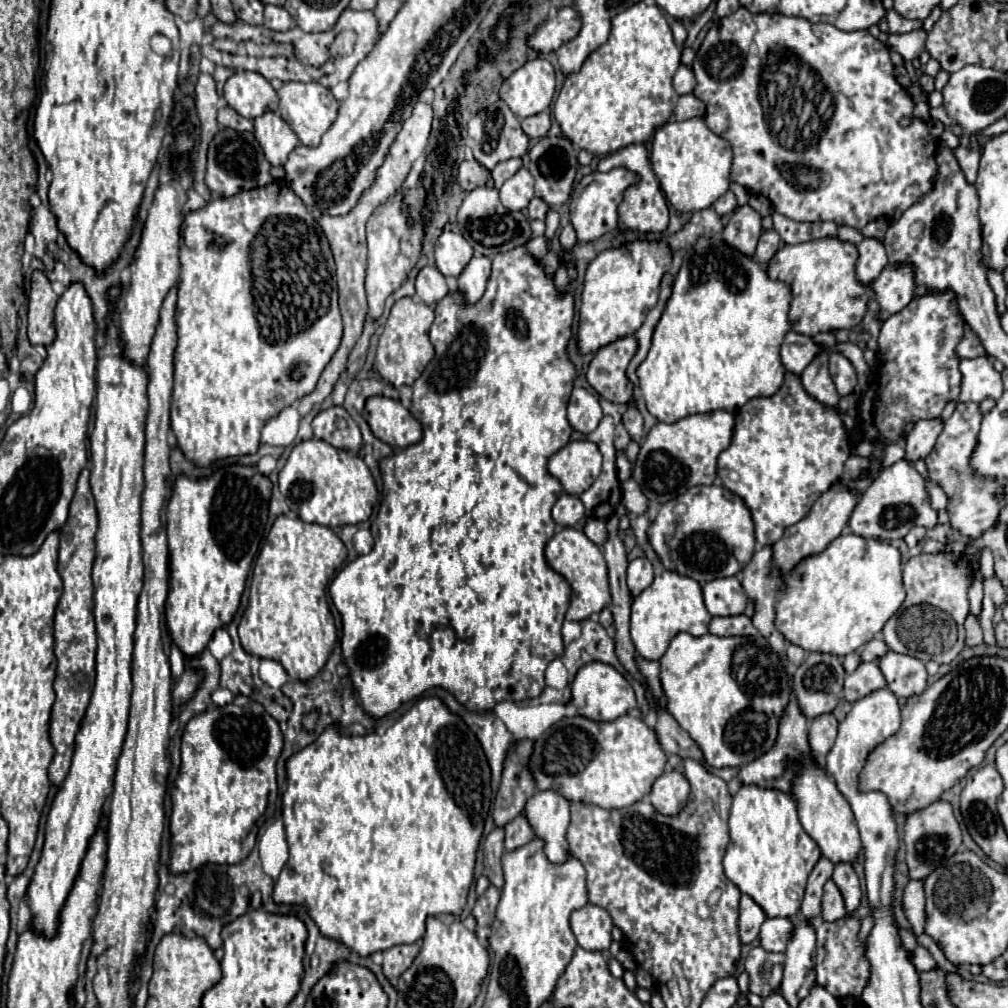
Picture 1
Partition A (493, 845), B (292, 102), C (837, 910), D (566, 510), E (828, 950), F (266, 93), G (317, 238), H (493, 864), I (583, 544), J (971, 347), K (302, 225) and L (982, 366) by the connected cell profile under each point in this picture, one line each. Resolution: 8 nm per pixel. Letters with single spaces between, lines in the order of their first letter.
A H
B
C
D
E
F
G K
I
J
L

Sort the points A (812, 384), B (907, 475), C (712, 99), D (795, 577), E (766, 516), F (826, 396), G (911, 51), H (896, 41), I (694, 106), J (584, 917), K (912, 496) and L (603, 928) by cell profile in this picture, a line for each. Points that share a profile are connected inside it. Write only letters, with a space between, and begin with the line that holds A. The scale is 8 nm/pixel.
A F
B K
C
D
E
G H
I
J L

